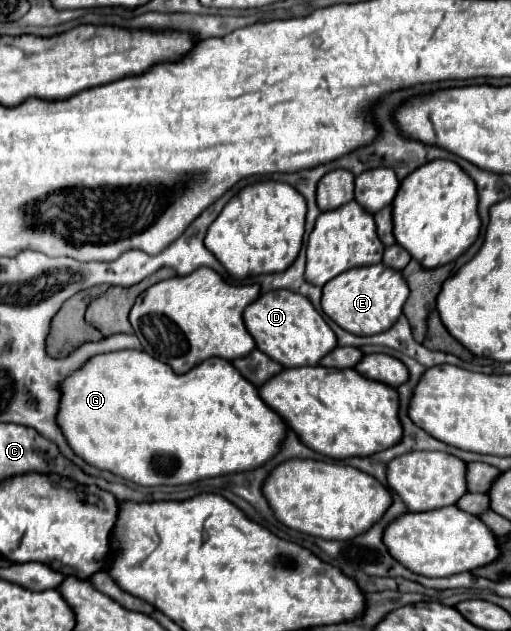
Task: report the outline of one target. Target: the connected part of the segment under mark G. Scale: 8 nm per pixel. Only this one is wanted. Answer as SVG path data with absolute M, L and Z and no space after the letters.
M115 351L115 353L105 353L105 355L95 355L93 359L87 361L87 365L75 373L71 373L71 377L67 377L61 385L63 391L63 399L61 399L61 407L57 413L59 419L59 427L67 439L67 443L73 447L73 451L83 457L87 463L99 467L99 469L107 469L123 479L129 479L137 485L143 487L155 487L155 485L187 485L187 483L195 483L199 479L207 479L207 477L219 477L219 475L229 475L229 473L243 473L243 471L253 471L263 467L267 461L271 461L285 437L287 437L287 423L283 421L281 415L277 415L261 397L259 391L253 383L247 383L247 379L243 379L243 375L239 375L239 371L235 371L231 361L219 359L219 357L211 357L205 363L197 365L195 369L191 369L185 375L175 375L171 371L171 367L167 367L167 363L149 357L143 351Z

